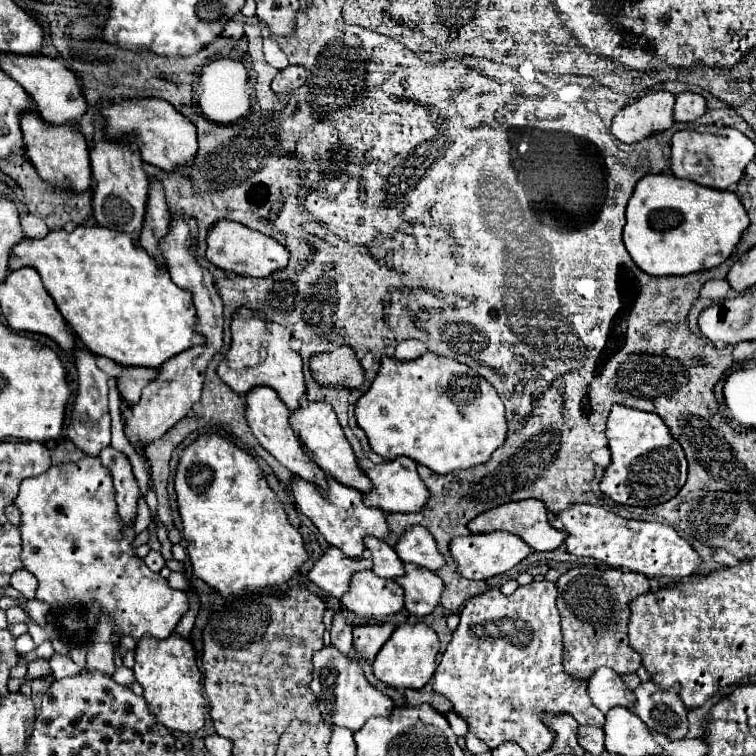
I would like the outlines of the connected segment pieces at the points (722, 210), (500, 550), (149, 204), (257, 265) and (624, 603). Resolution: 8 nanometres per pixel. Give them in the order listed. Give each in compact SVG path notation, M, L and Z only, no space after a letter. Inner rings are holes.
M646 175L628 201L624 245L648 275L688 275L724 263L748 227L748 213L732 191L718 191L674 175Z
M490 531L490 533L472 533L468 537L452 539L450 553L458 563L458 571L466 579L490 579L494 575L506 573L514 565L518 565L522 559L526 559L532 549L518 537L506 531Z
M148 177L148 181L150 181L150 197L146 201L146 225L142 227L138 245L142 249L146 249L150 255L158 257L160 263L164 263L162 253L158 249L158 241L168 231L170 211L168 211L168 205L166 205L166 197L162 193L162 185L158 185L158 179Z
M218 221L208 237L206 237L208 249L206 259L214 263L218 269L224 269L228 273L236 275L250 275L250 277L268 277L274 271L280 271L288 265L290 253L284 245L280 245L276 239L262 235L260 231L252 231L236 221Z
M574 567L568 573L564 573L558 581L558 609L562 615L562 637L564 637L564 669L570 673L570 677L578 681L588 681L594 675L594 669L598 667L610 667L614 673L636 673L642 665L640 655L628 645L626 637L626 625L630 619L630 601L638 595L644 595L650 591L650 583L644 575L624 571L624 569L596 569L596 567Z

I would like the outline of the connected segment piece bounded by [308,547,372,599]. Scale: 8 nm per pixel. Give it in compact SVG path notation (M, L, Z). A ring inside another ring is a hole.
M330 547L310 569L308 579L332 597L342 597L350 587L352 573L372 569L372 553L366 549L362 557L346 557L338 547Z

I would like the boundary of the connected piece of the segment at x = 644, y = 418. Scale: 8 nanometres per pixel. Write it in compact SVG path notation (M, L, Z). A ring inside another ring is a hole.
M614 405L608 415L608 449L612 461L600 481L600 491L622 505L656 507L670 501L686 483L686 457L678 441L656 413Z

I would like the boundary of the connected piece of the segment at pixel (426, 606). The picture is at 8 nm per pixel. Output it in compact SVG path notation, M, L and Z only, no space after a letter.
M404 565L406 573L396 579L398 585L404 589L404 599L406 599L406 609L414 617L426 617L430 615L436 605L440 603L444 581L418 565Z

